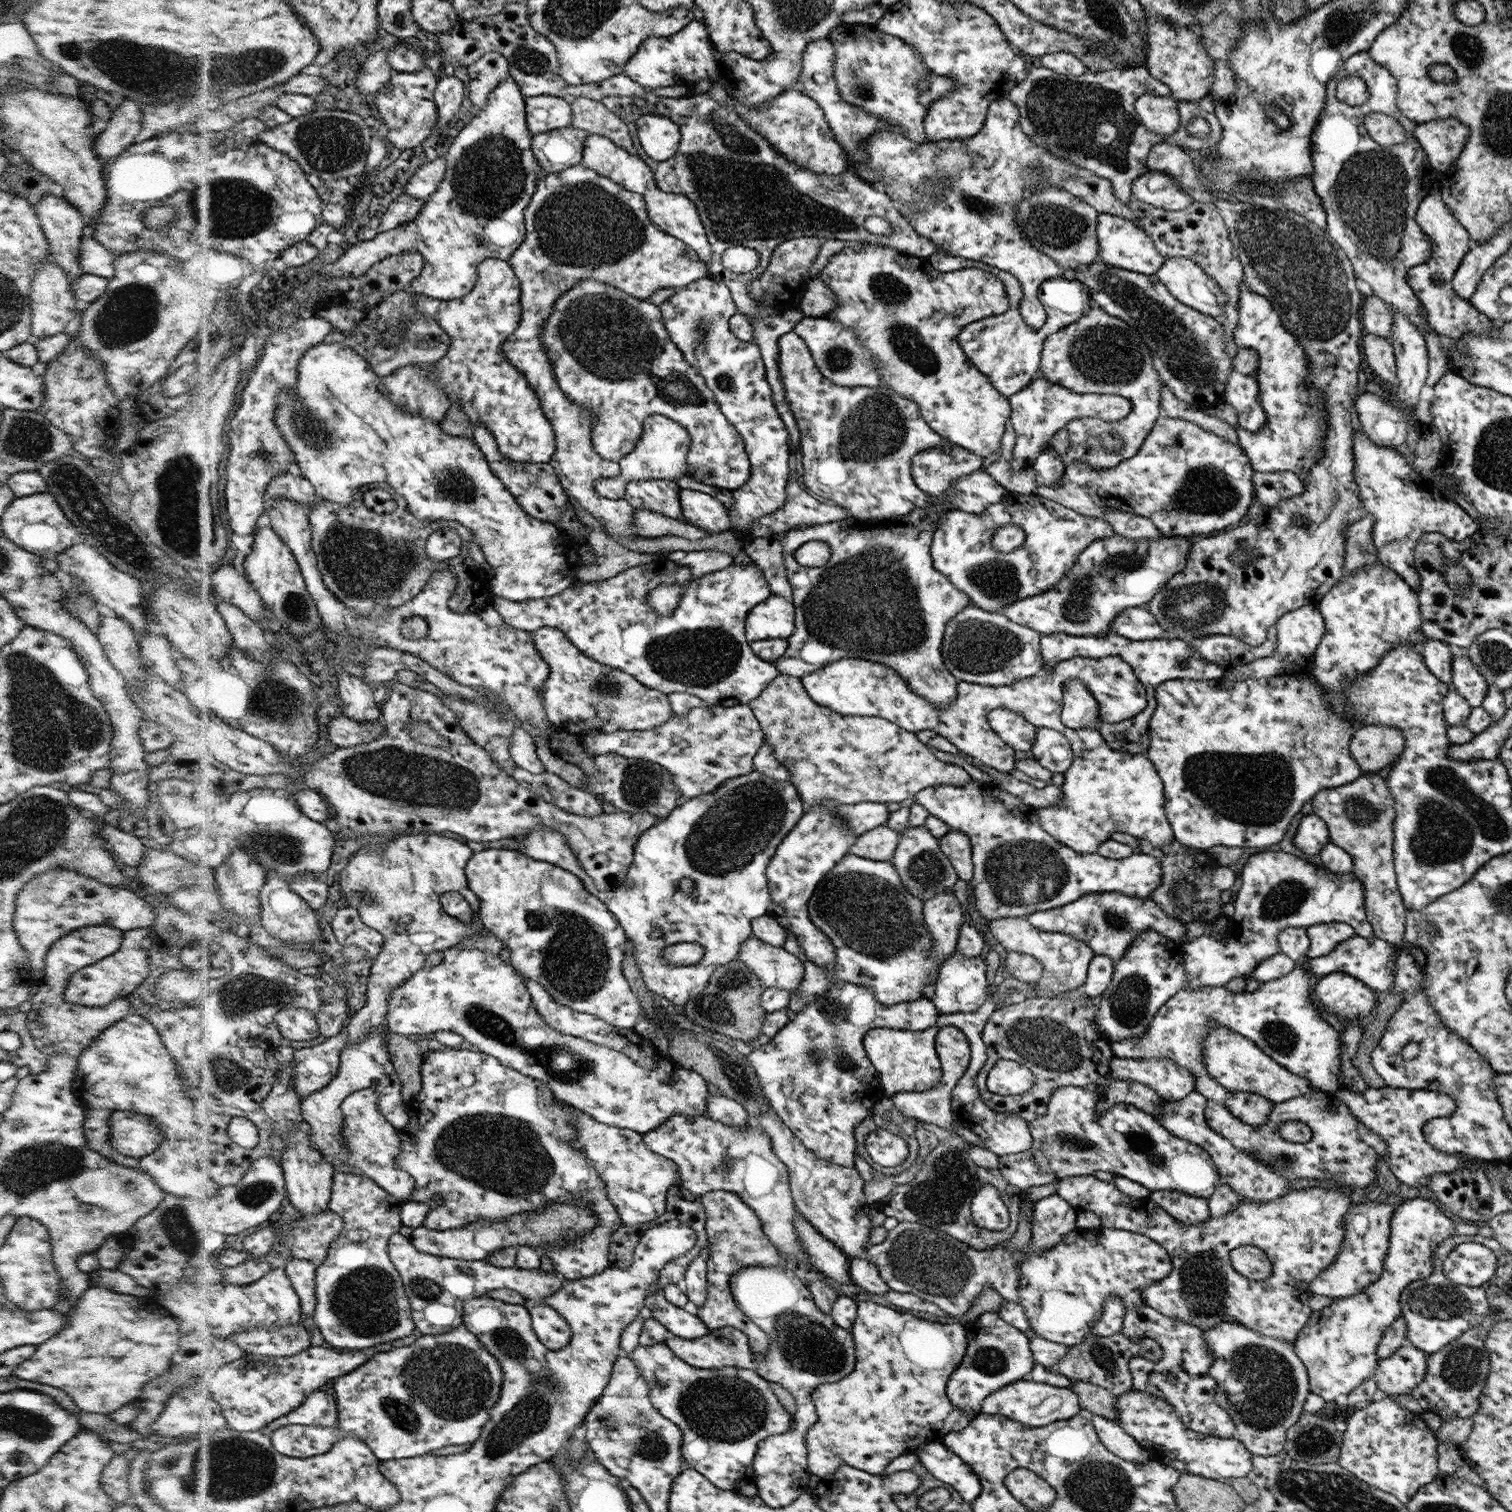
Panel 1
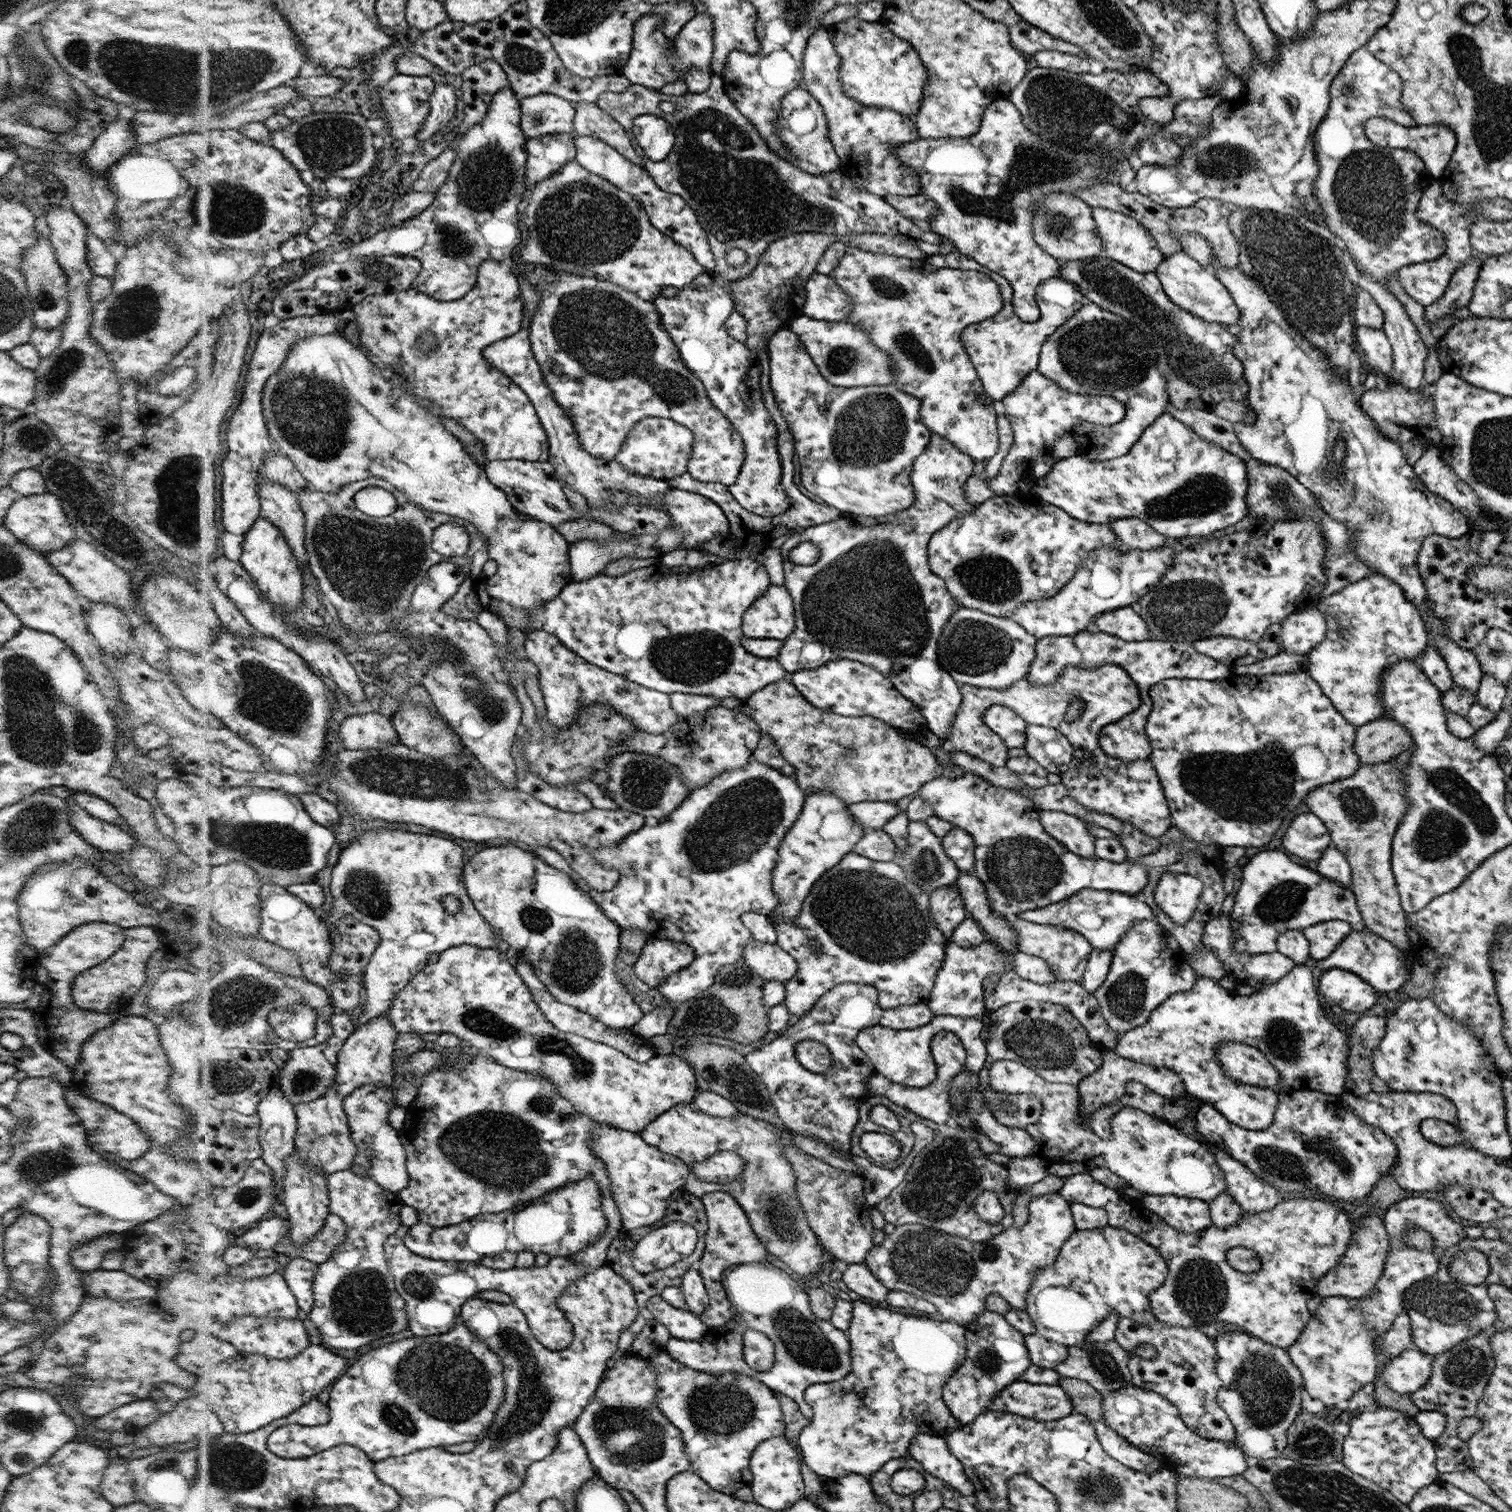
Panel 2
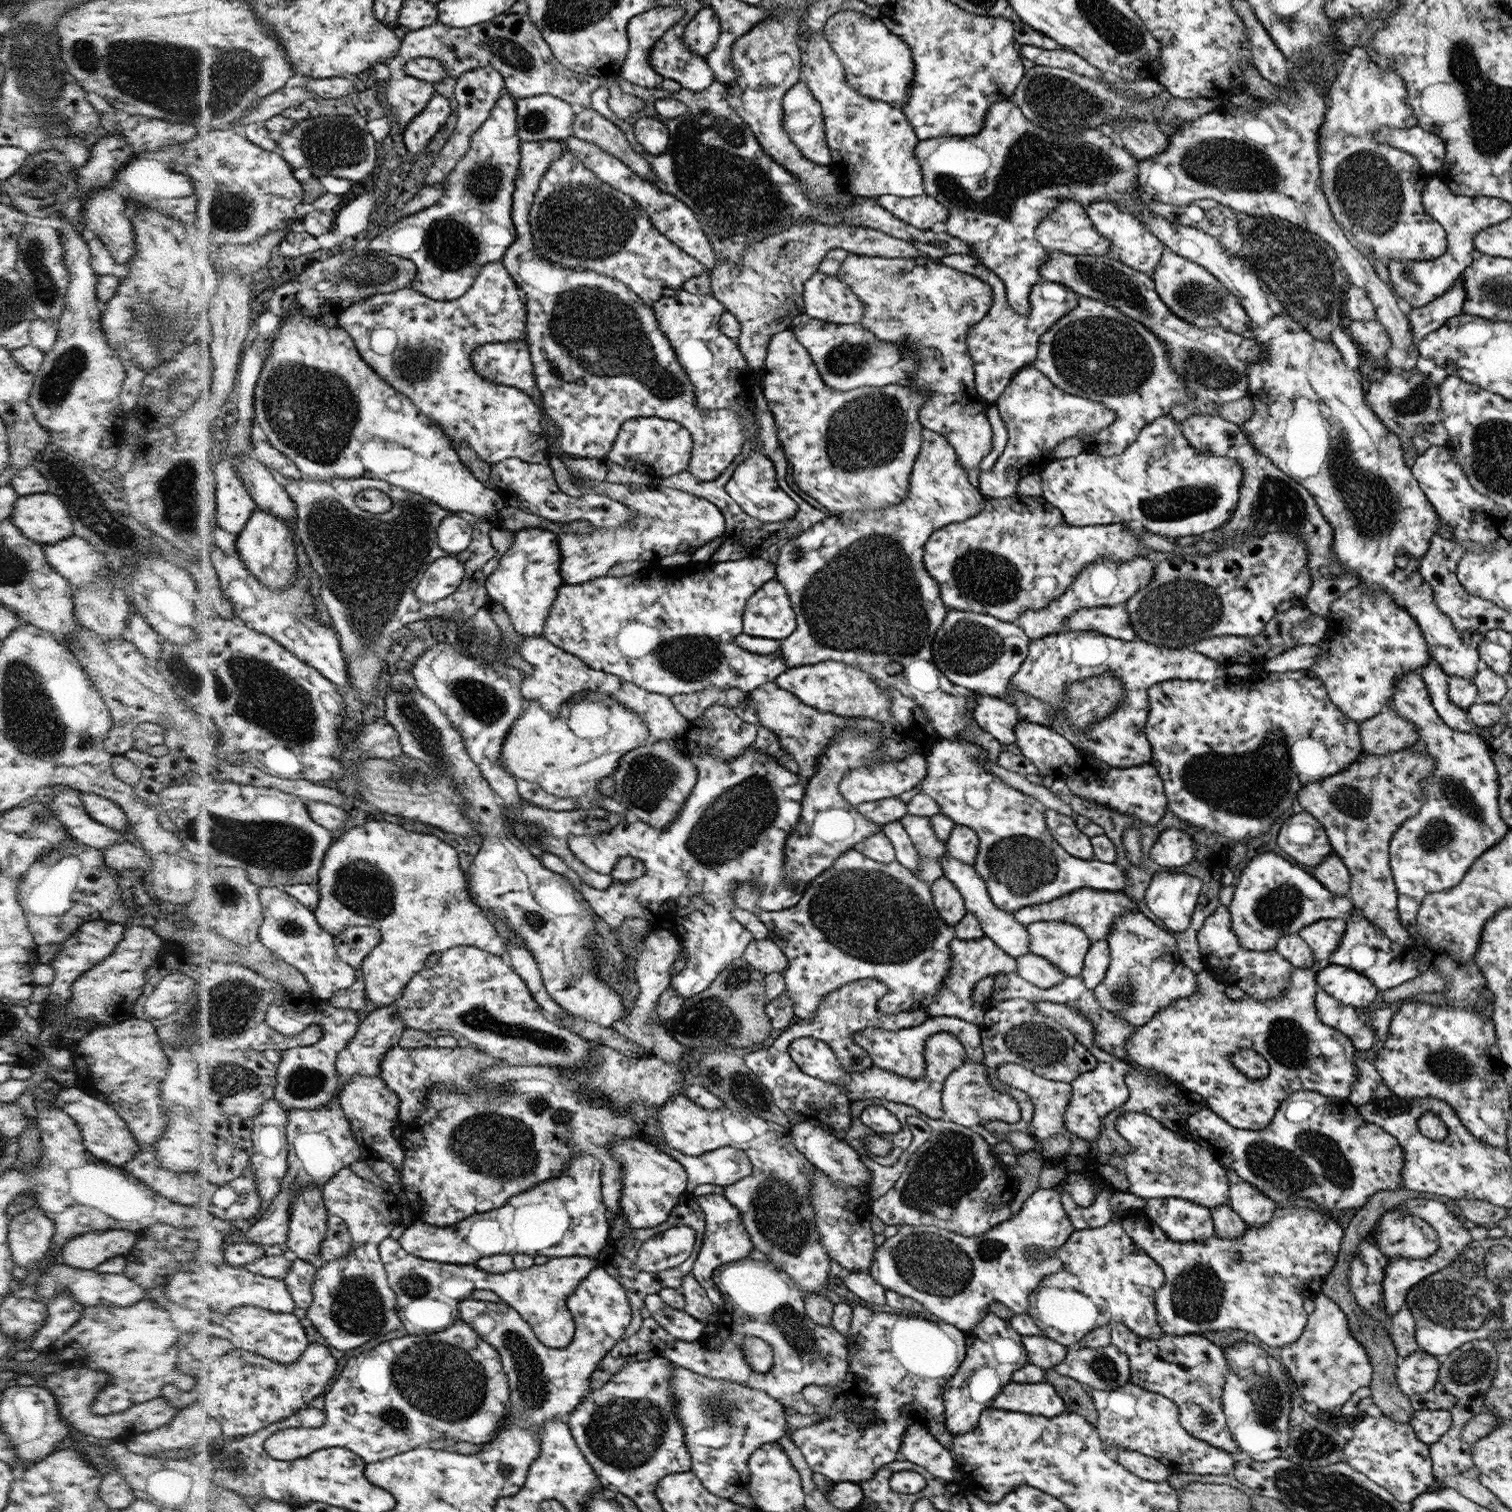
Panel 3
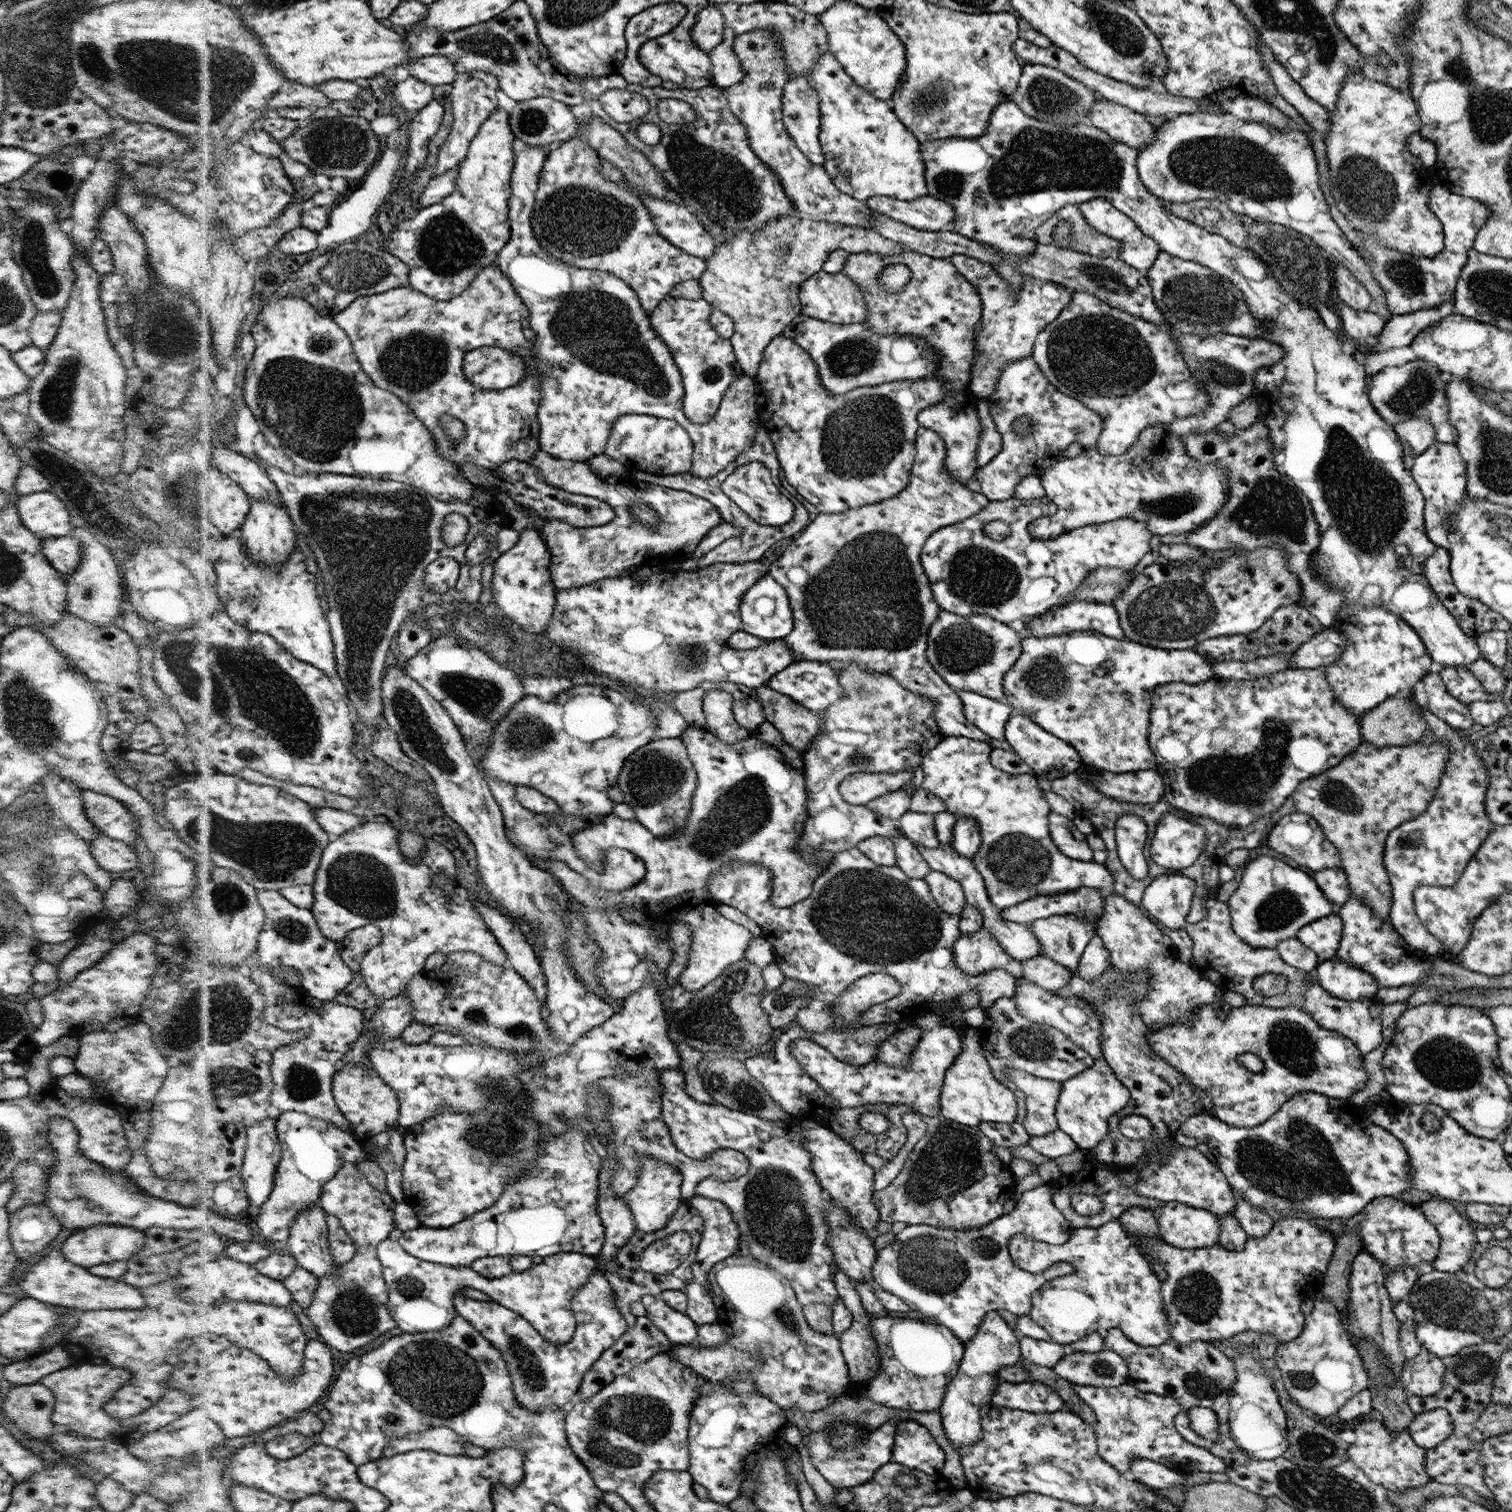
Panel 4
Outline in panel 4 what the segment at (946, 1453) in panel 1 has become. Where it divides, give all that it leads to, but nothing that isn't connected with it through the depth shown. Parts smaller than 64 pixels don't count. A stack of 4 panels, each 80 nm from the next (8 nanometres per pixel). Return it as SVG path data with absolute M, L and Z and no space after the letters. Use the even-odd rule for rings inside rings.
M904 1420L890 1426L896 1430L891 1462L929 1475L941 1474L946 1455L934 1436L920 1423Z

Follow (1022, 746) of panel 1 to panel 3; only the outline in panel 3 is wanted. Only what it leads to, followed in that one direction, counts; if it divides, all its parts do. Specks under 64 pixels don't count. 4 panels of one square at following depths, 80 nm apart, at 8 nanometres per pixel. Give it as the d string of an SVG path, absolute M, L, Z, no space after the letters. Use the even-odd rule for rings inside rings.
M982 693L975 696L975 701L973 718L979 727L991 733L1001 744L1016 744L1015 726L1021 718L1015 705Z

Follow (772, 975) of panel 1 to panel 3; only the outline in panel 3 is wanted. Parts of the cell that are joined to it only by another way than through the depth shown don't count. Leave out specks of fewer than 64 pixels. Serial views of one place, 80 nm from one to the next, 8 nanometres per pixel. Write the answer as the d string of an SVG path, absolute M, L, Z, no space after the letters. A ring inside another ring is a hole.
M753 938L748 943L747 950L742 957L764 975L773 972L783 974L788 966L787 956L784 956L783 949L770 939L756 940Z

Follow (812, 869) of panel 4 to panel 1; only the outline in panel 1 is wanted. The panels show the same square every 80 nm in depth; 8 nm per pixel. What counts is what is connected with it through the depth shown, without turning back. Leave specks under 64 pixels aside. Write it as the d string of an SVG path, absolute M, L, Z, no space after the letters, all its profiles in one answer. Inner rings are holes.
M754 768L748 774L726 780L712 792L689 799L644 831L633 848L627 878L619 887L602 892L598 891L592 877L584 872L583 864L580 864L575 852L571 851L565 837L553 828L537 826L535 830L512 839L520 841L520 850L517 851L578 874L586 890L604 901L626 930L627 937L635 946L635 961L643 975L645 986L674 1005L684 1006L707 987L720 965L737 960L745 940L754 936L751 920L767 914L771 903L767 866L774 858L779 844L798 826L805 813L804 800L795 785L788 780L776 780ZM678 943L703 946L703 959L692 966L676 966L663 960L663 948Z

